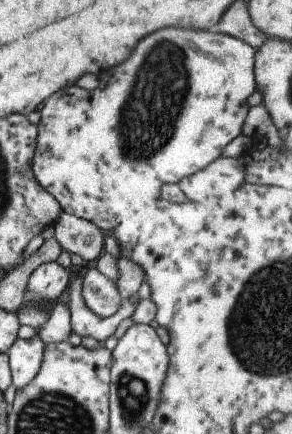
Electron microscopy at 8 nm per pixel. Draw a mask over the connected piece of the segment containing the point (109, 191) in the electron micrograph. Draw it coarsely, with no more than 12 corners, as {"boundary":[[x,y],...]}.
{"boundary":[[167,27],[53,93],[35,181],[115,229],[241,133],[255,50]]}

